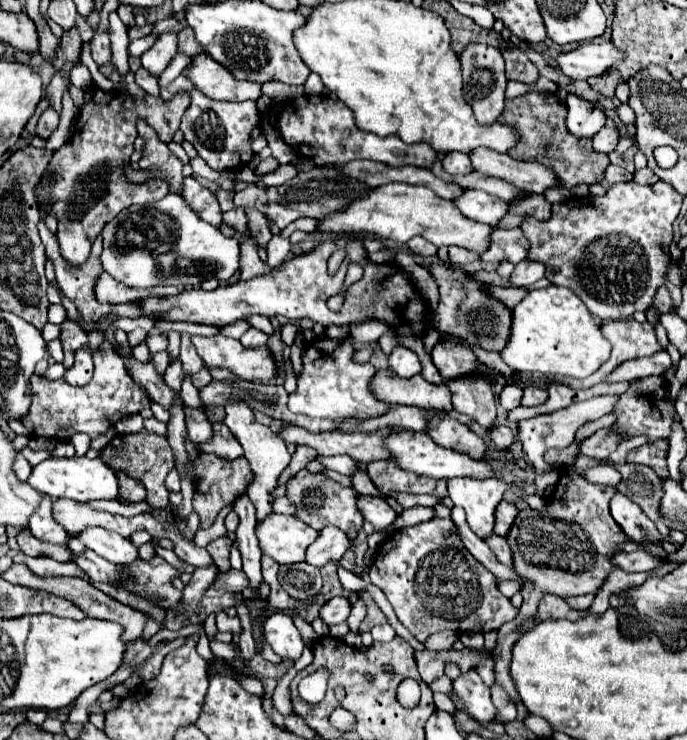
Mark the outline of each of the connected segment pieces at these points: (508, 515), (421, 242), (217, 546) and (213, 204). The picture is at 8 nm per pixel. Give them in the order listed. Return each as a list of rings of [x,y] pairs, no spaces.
[[[502,500],[496,508],[496,526],[494,526],[494,532],[500,534],[500,536],[506,536],[506,532],[510,530],[514,518],[518,514],[518,508],[506,500]]]
[[[416,236],[416,238],[412,238],[412,240],[408,242],[408,250],[410,250],[412,254],[418,254],[418,256],[434,256],[438,248],[432,246],[432,242]]]
[[[220,536],[208,544],[208,552],[214,558],[220,572],[232,570],[230,568],[230,548],[232,548],[232,540],[228,536]]]
[[[188,176],[184,178],[184,186],[182,186],[182,196],[186,198],[186,202],[192,206],[192,210],[206,222],[210,222],[212,226],[222,226],[222,212],[218,206],[218,198],[214,192],[210,192],[206,186],[202,186],[196,178]]]

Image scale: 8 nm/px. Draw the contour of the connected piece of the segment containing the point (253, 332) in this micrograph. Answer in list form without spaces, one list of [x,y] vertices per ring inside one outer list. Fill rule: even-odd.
[[[250,328],[242,338],[240,338],[242,346],[248,346],[248,348],[260,348],[260,346],[266,346],[268,342],[268,336],[256,328]]]

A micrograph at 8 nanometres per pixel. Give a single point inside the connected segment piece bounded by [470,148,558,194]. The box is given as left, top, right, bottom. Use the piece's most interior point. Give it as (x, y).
(532, 177)

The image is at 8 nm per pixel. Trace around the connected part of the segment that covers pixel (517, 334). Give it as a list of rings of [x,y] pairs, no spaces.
[[[550,284],[548,288],[528,292],[512,310],[510,338],[500,356],[516,372],[586,378],[610,356],[610,342],[602,336],[586,304],[572,290]]]

